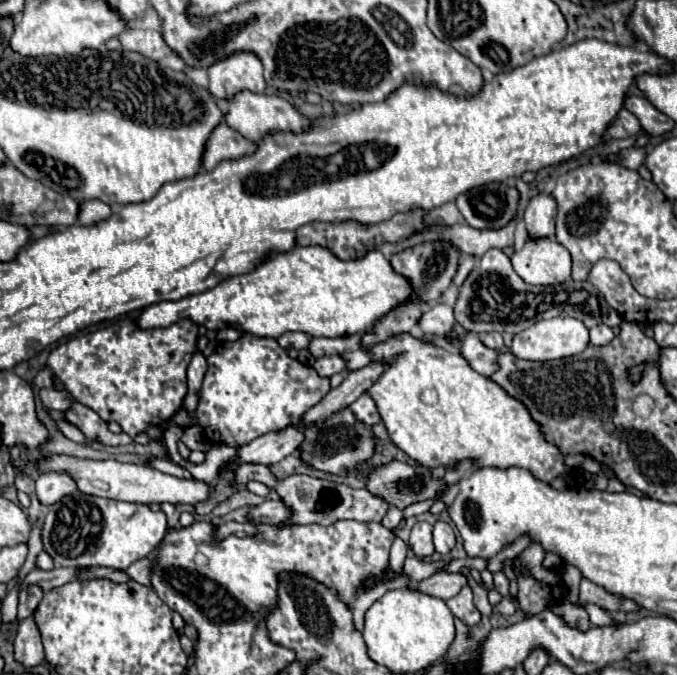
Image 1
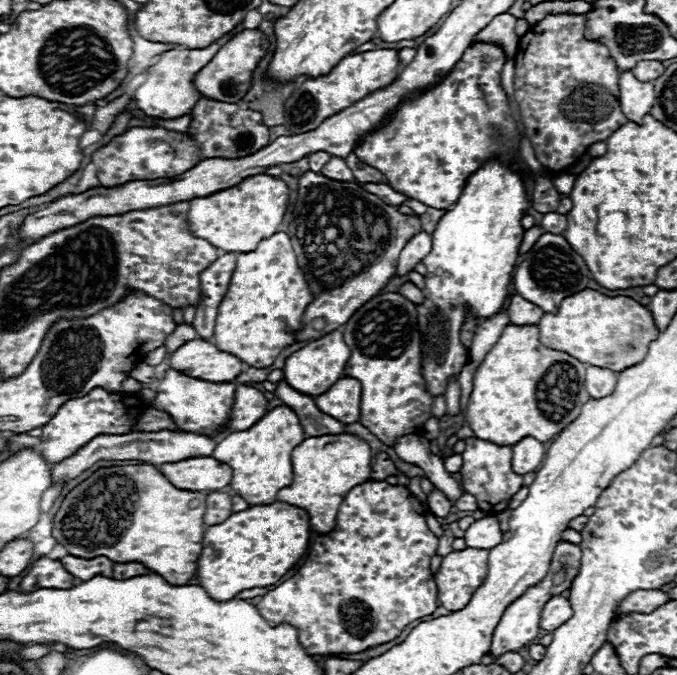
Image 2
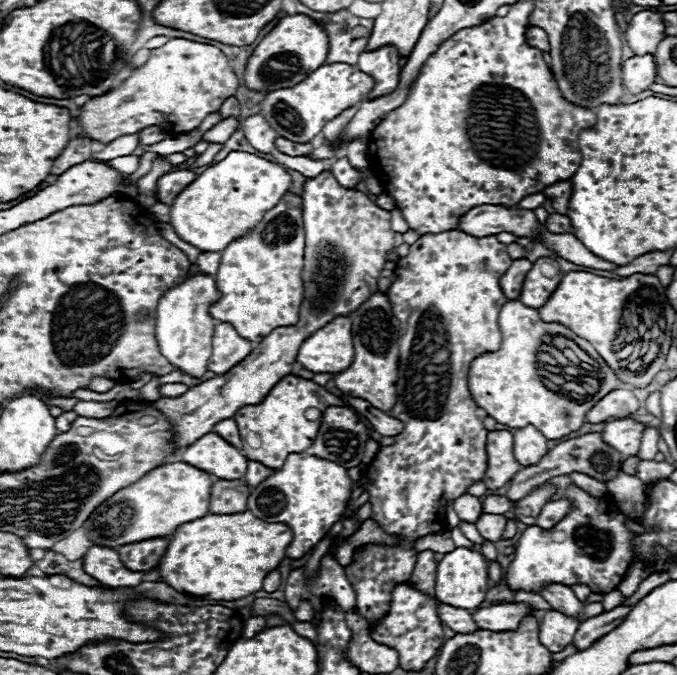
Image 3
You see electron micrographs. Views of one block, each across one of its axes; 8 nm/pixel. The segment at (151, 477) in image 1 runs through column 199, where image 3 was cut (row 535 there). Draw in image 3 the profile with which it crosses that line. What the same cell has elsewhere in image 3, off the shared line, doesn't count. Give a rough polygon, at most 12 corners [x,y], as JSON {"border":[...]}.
{"border":[[480,514],[476,528],[484,540],[498,542],[506,528],[502,514]]}

